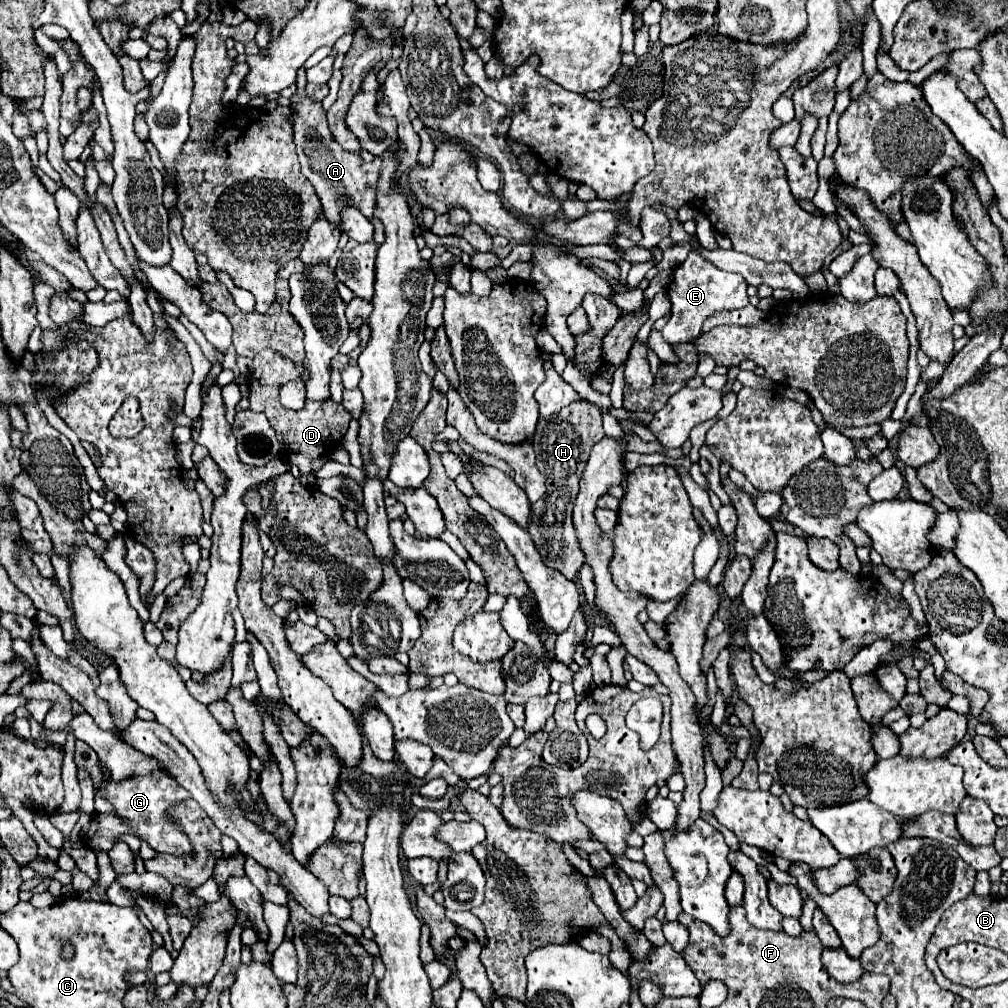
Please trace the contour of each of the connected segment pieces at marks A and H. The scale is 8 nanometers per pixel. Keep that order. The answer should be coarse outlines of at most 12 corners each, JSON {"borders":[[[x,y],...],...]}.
{"borders":[[[306,69],[292,95],[294,141],[324,215],[340,225],[344,199],[376,209],[380,157],[366,163],[332,137]],[[596,405],[540,419],[536,465],[546,495],[530,535],[544,563],[574,579],[584,563],[572,505],[596,441]]]}

